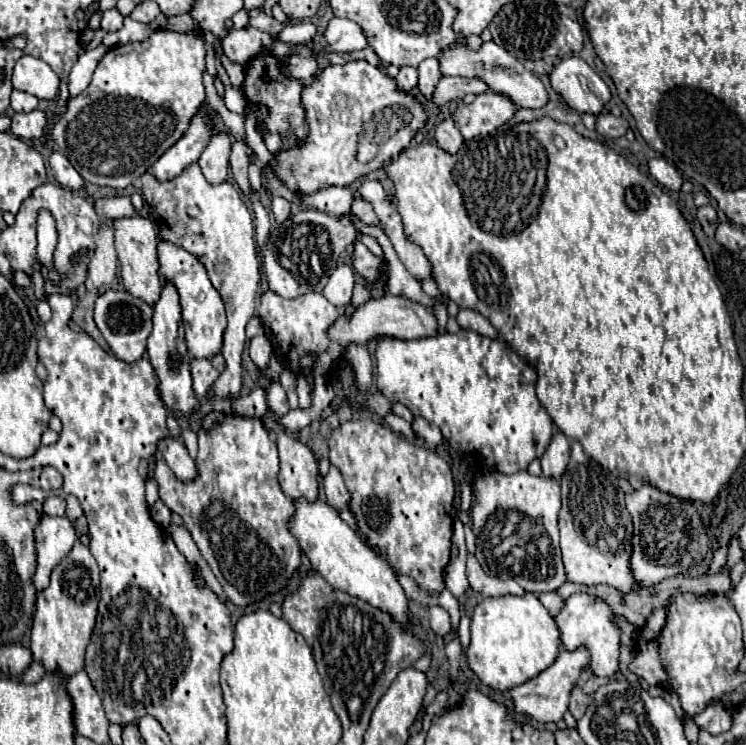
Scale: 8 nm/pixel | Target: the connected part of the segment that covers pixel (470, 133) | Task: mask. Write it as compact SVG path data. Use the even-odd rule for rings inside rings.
M484 92L468 106L460 104L454 112L454 122L466 140L494 134L500 126L514 118L518 106L504 94Z

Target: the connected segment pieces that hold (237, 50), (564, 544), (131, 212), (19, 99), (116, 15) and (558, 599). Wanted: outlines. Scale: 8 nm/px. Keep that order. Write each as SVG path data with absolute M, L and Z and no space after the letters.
M242 28L242 30L232 30L222 40L222 50L228 56L228 60L236 64L246 64L260 50L270 48L270 44L272 44L272 38L266 32L260 32L256 28Z
M572 442L572 456L570 456L570 464L560 480L560 486L562 486L562 510L560 510L560 518L558 518L558 526L560 526L560 548L562 548L562 560L564 560L564 568L566 568L566 576L570 582L576 582L576 584L584 584L584 586L598 586L598 584L608 584L612 588L616 588L622 596L622 602L624 602L624 596L628 592L636 592L640 586L634 582L634 576L632 576L632 568L630 568L630 556L632 556L632 534L634 534L634 526L632 526L632 516L626 508L626 502L624 502L624 492L620 490L618 486L618 478L604 470L598 462L590 460L584 452L582 452L582 446L578 442Z
M100 198L96 200L96 212L98 216L110 216L110 218L136 218L138 210L132 206L130 198Z
M20 90L12 92L10 102L12 102L14 112L32 112L32 110L38 108L38 100L32 94L26 94L26 92L20 92Z
M112 8L112 10L104 12L100 28L102 28L104 32L118 32L118 30L122 28L122 20L124 20L122 14L120 14L116 8Z
M546 592L538 594L538 600L544 604L544 608L550 612L550 616L558 616L558 612L564 608L566 600L558 592Z

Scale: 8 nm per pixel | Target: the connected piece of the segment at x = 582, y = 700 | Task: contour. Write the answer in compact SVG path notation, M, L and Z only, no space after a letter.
M574 686L572 694L570 694L570 706L568 706L568 710L572 712L572 716L576 720L580 720L584 716L586 708L588 708L588 696L578 686Z

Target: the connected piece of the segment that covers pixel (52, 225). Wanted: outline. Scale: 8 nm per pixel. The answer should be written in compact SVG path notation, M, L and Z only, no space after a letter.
M38 210L38 218L36 218L36 232L38 232L38 260L48 268L48 280L58 286L60 284L60 276L54 270L54 250L58 244L58 230L56 230L56 220L52 218L52 214L48 210Z

